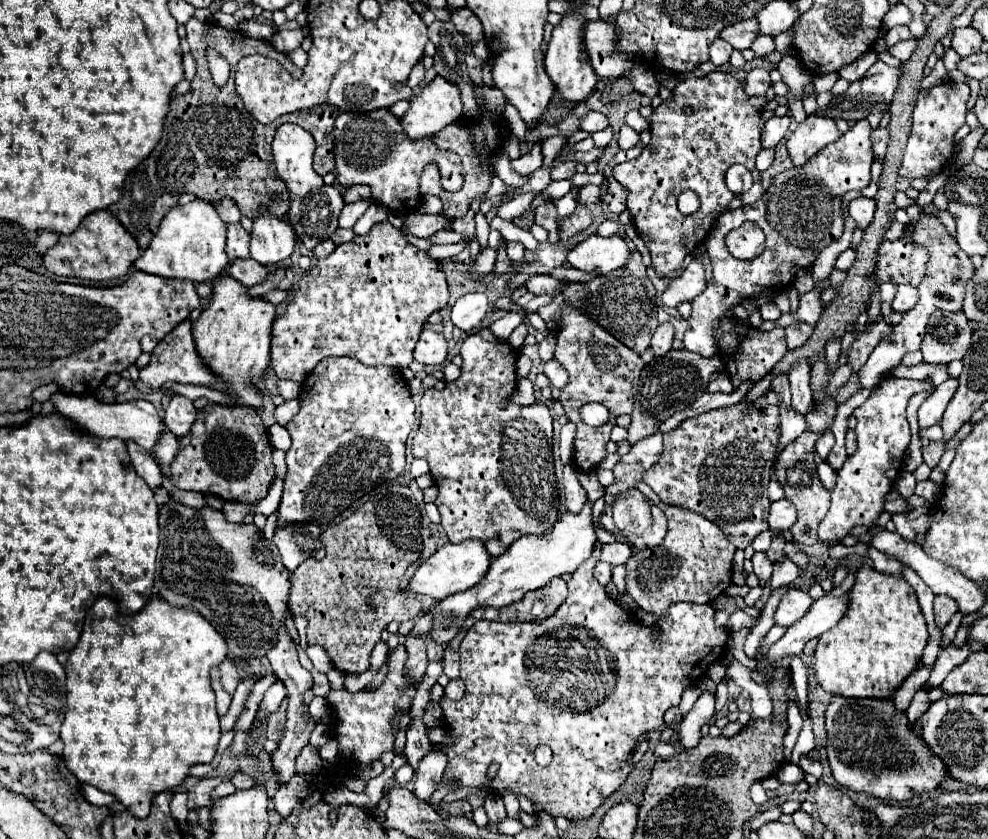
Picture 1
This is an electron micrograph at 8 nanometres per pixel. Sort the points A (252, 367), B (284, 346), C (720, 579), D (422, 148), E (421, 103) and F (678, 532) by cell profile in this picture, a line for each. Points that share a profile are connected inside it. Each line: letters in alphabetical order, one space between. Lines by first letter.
A
B
C F
D
E

